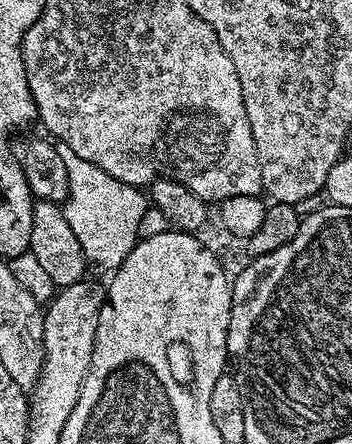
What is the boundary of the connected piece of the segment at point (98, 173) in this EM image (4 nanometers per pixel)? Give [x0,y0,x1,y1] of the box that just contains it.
[59,145,148,272]

